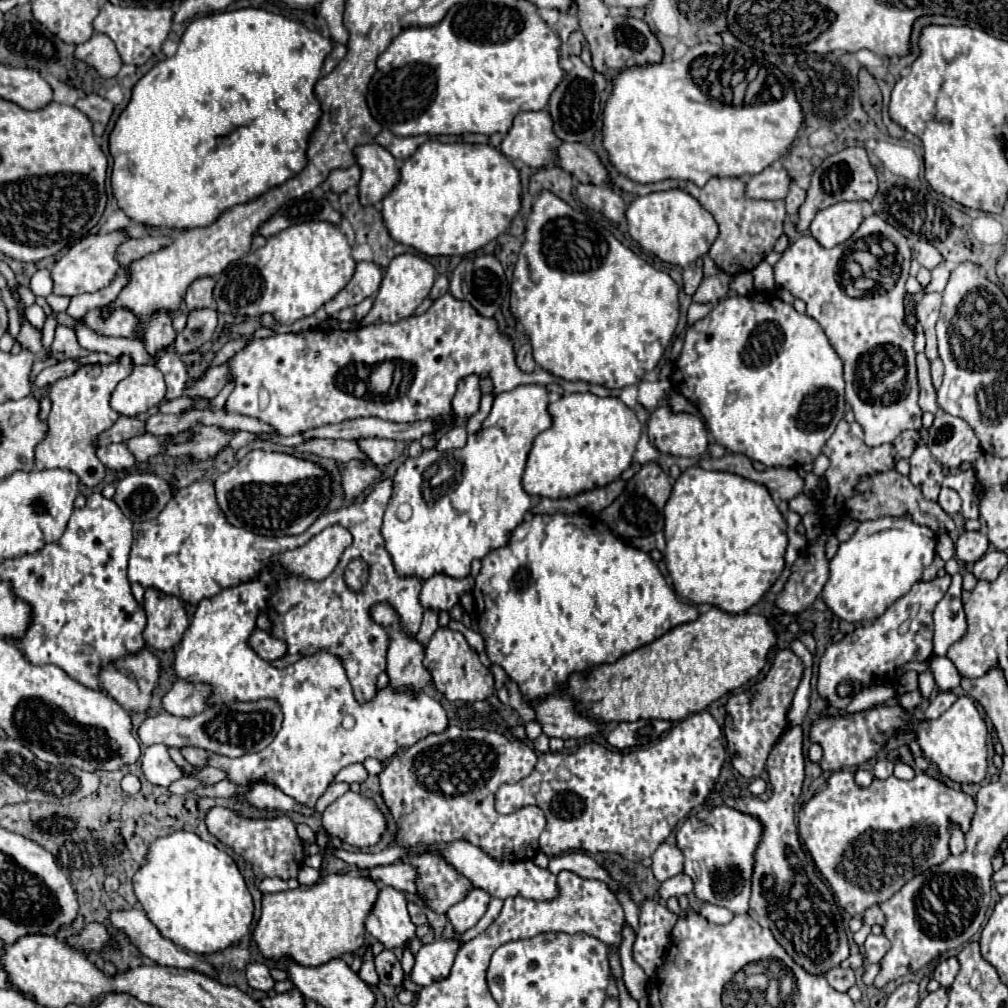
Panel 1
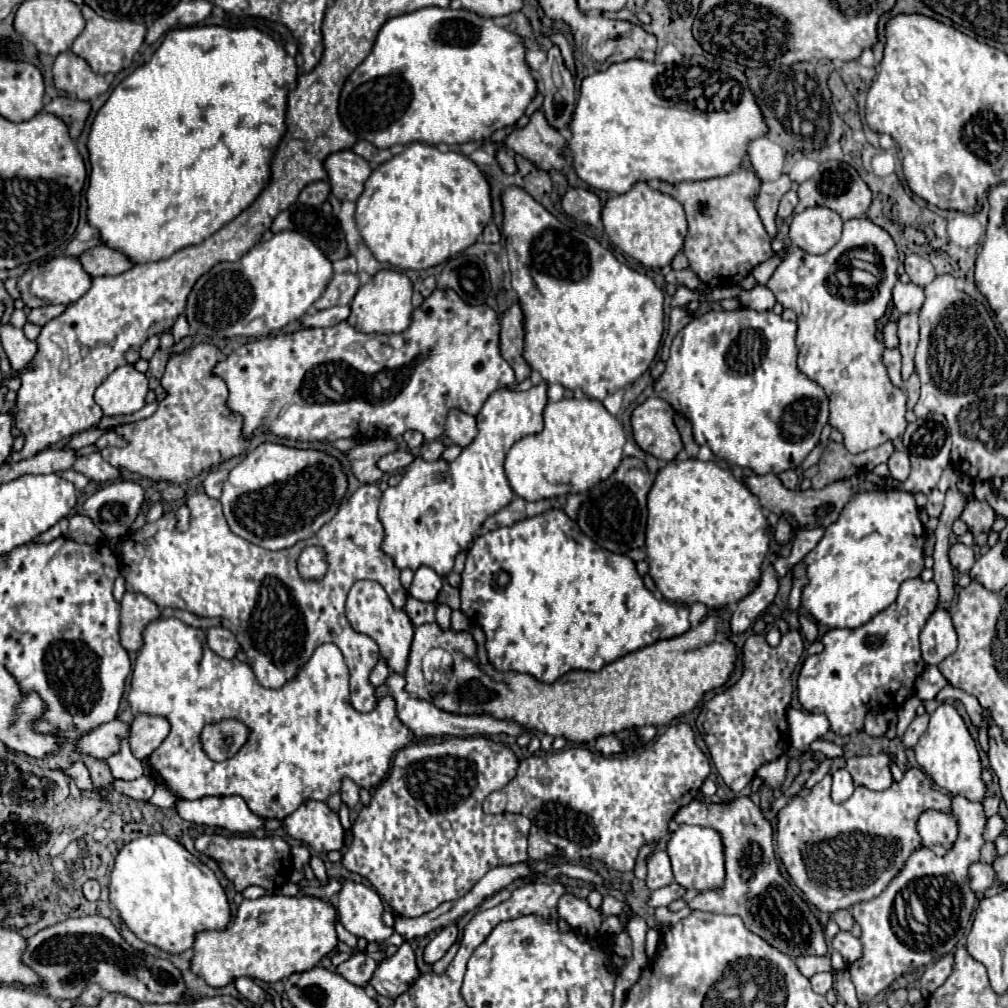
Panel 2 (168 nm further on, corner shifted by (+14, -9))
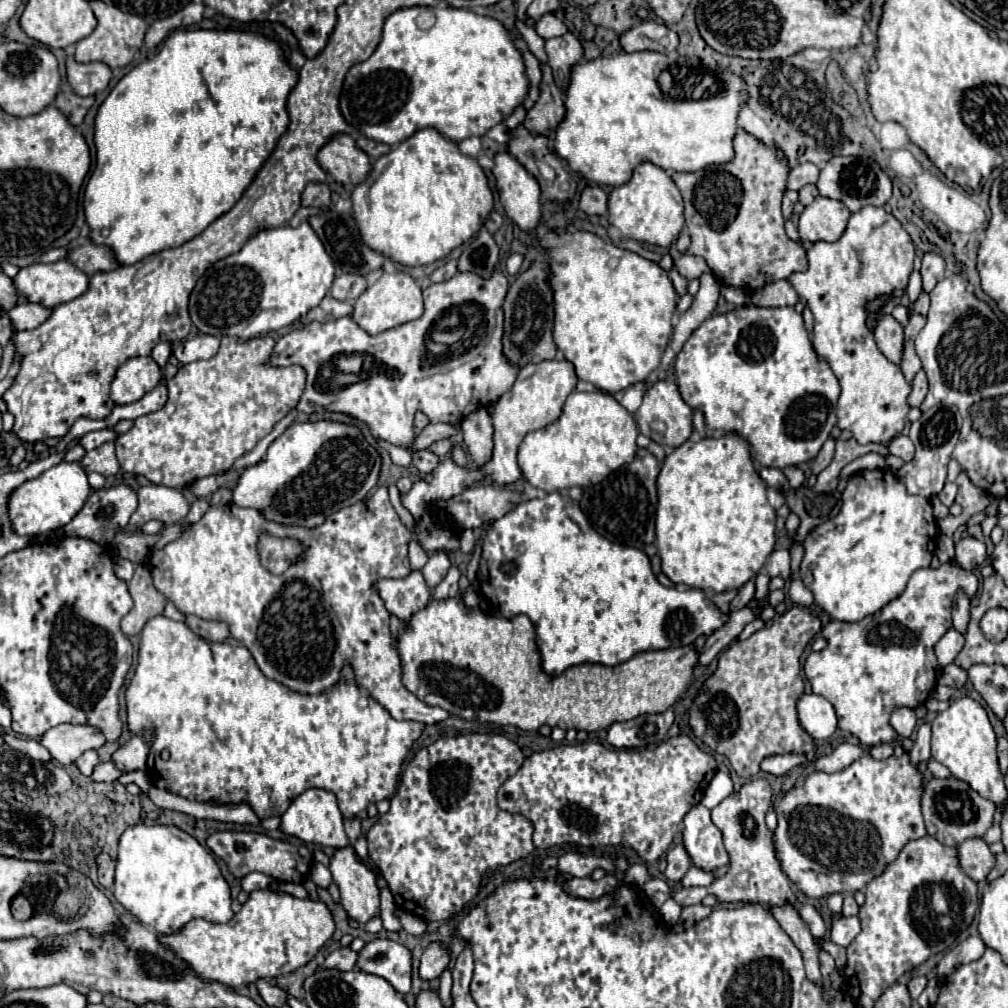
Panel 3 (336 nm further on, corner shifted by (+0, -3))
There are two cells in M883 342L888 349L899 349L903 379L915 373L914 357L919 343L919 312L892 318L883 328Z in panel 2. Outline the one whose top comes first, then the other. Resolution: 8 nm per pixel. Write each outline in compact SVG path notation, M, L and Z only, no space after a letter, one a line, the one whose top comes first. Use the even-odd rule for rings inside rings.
M909 312L896 317L897 333L900 340L899 349L902 361L903 379L915 373L914 357L919 343L919 312Z
M892 318L883 328L883 342L888 349L897 349L900 340L897 333L897 320Z

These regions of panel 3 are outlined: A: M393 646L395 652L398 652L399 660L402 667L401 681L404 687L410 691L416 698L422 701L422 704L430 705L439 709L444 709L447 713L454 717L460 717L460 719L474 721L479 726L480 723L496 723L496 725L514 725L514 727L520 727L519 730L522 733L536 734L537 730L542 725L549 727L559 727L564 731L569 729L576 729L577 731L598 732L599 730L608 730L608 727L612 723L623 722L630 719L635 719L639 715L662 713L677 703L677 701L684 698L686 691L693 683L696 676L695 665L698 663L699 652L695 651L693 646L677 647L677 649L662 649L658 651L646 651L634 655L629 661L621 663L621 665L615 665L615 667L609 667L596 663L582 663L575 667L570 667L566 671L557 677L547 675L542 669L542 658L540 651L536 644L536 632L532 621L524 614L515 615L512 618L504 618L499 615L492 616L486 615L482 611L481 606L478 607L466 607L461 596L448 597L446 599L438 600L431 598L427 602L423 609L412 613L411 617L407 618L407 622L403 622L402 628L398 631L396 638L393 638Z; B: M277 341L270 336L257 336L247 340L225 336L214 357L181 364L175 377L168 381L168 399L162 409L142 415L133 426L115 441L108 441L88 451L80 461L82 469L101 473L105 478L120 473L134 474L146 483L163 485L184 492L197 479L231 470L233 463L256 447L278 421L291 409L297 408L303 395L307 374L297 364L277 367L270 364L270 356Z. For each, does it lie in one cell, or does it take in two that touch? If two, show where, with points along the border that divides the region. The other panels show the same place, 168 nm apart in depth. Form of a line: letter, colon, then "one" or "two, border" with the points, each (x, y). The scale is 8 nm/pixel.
A: one
B: two, border (114, 442), (114, 453), (122, 472)

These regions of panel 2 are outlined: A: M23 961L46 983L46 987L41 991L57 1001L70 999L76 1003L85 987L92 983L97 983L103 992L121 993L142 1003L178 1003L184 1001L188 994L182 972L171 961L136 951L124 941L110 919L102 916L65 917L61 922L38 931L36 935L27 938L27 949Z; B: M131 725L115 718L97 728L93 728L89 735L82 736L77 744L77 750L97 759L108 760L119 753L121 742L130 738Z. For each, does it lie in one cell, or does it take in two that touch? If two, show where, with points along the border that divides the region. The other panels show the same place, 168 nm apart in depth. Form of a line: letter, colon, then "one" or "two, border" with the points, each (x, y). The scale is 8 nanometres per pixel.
A: one
B: one

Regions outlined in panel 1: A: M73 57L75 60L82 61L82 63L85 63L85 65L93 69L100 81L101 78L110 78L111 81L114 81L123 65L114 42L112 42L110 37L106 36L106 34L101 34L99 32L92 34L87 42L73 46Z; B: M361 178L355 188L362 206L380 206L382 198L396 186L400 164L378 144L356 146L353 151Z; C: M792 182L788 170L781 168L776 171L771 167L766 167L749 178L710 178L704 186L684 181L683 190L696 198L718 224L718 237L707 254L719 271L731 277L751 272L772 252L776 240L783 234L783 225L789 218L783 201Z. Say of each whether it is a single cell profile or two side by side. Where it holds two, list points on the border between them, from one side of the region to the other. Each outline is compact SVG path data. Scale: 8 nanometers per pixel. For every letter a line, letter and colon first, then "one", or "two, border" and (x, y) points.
A: one
B: one
C: two, border (747, 178), (745, 193), (748, 197), (783, 200)

